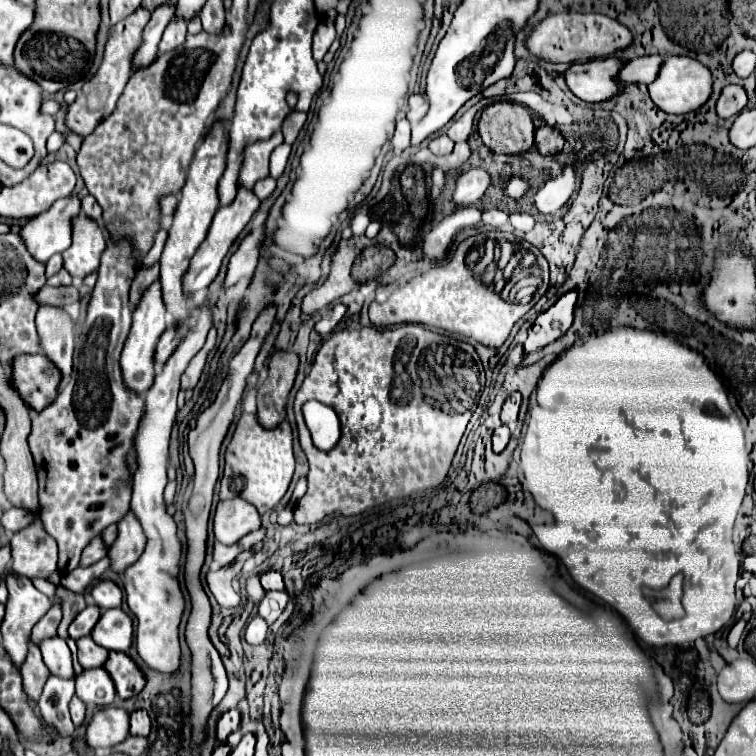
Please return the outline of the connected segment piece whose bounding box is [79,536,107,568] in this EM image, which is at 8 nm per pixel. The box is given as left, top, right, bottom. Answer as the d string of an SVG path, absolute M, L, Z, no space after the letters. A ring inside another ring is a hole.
M97 536L95 540L91 540L91 544L83 550L83 556L81 556L81 562L79 562L79 566L91 566L91 564L95 564L95 562L99 562L101 558L105 558L107 556L107 546L103 544L103 540L101 540L101 536Z

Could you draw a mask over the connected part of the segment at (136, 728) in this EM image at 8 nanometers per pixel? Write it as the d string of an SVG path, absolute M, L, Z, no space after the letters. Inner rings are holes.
M145 710L131 712L131 734L133 736L149 736L151 732L151 718Z

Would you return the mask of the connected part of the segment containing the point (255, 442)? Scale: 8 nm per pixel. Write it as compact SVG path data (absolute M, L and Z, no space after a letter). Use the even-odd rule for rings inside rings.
M243 414L225 452L225 470L221 478L219 498L229 500L239 496L245 502L253 504L259 514L265 514L267 510L273 510L287 492L293 470L295 458L289 422L281 422L277 428L267 430L257 422L255 414Z

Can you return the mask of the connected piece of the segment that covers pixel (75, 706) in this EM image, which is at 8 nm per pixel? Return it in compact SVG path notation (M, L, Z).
M73 696L69 708L71 708L71 720L73 720L73 724L81 726L83 720L85 720L85 704L77 696Z

